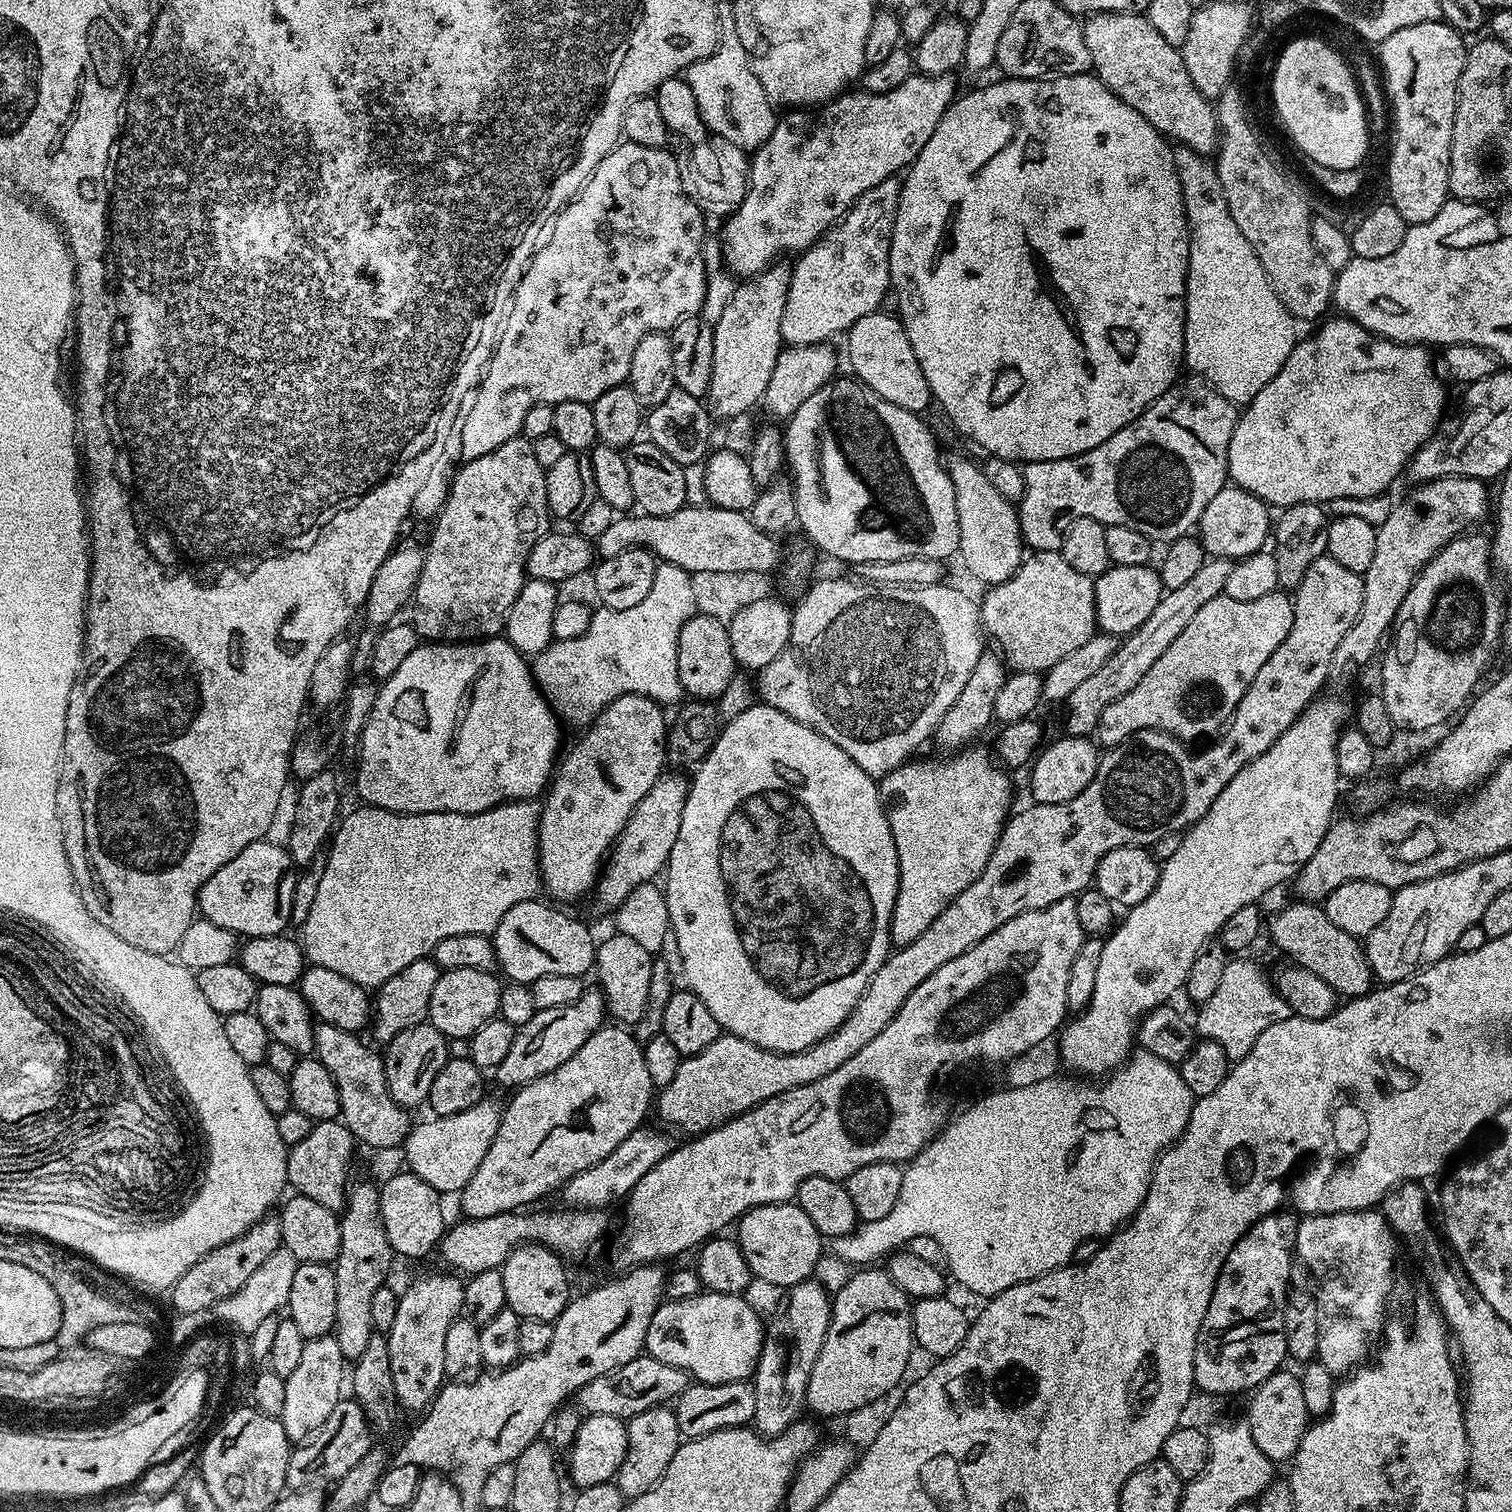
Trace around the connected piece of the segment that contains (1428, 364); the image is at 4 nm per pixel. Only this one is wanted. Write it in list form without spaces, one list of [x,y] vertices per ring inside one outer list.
[[[1336,318],[1340,320],[1325,319],[1319,325],[1313,336],[1297,339],[1294,350],[1290,350],[1290,358],[1286,358],[1286,366],[1258,390],[1258,394],[1239,413],[1234,434],[1230,438],[1230,450],[1228,451],[1228,474],[1231,483],[1237,488],[1254,494],[1258,499],[1269,506],[1275,506],[1283,510],[1295,504],[1322,504],[1336,498],[1366,499],[1371,496],[1378,496],[1389,491],[1391,484],[1401,475],[1405,475],[1408,463],[1412,455],[1420,447],[1437,435],[1440,419],[1444,416],[1444,403],[1448,396],[1440,385],[1441,377],[1438,375],[1437,365],[1434,363],[1434,356],[1431,356],[1429,349],[1422,344],[1396,344],[1381,336],[1376,336],[1370,330],[1366,330],[1358,322],[1347,318]]]

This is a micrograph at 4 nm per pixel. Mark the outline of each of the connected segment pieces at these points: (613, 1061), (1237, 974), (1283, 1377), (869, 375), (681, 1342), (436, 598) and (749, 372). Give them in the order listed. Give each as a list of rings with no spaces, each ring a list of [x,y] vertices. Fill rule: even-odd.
[[[611,1026],[599,1028],[593,1036],[586,1038],[582,1050],[578,1050],[578,1054],[574,1054],[574,1058],[562,1062],[562,1066],[558,1066],[558,1070],[550,1070],[550,1074],[542,1074],[542,1078],[534,1078],[529,1084],[524,1084],[511,1093],[512,1101],[508,1105],[506,1103],[503,1105],[498,1134],[494,1134],[494,1142],[490,1142],[490,1150],[486,1150],[486,1158],[482,1158],[478,1170],[474,1170],[474,1178],[470,1178],[470,1182],[466,1182],[464,1189],[458,1193],[460,1208],[464,1211],[465,1217],[477,1220],[503,1212],[515,1212],[525,1206],[535,1205],[532,1204],[535,1200],[550,1195],[555,1188],[556,1191],[563,1189],[567,1180],[582,1174],[582,1170],[590,1170],[590,1166],[602,1162],[602,1158],[606,1158],[606,1154],[614,1154],[614,1150],[618,1150],[618,1142],[626,1142],[626,1138],[630,1138],[632,1131],[645,1123],[644,1115],[650,1112],[654,1104],[654,1086],[650,1082],[650,1070],[646,1070],[646,1058],[641,1041],[637,1040],[627,1027],[612,1027],[616,1028],[611,1028]]]
[[[1240,956],[1229,959],[1221,984],[1214,995],[1199,1007],[1194,1030],[1199,1037],[1218,1042],[1225,1050],[1229,1061],[1241,1060],[1250,1052],[1258,1035],[1276,1022],[1291,1016],[1291,1008],[1280,996],[1273,983],[1260,978],[1259,970]]]
[[[1287,1370],[1270,1374],[1248,1397],[1250,1398],[1246,1419],[1258,1450],[1262,1450],[1262,1454],[1266,1454],[1266,1458],[1273,1462],[1291,1461],[1293,1454],[1298,1450],[1298,1442],[1302,1442],[1310,1423],[1306,1402],[1302,1398],[1299,1375],[1295,1371],[1292,1373]]]
[[[877,310],[858,318],[846,333],[848,360],[856,371],[853,372],[855,379],[870,386],[870,390],[886,402],[894,402],[894,406],[902,406],[902,410],[924,414],[928,404],[933,403],[926,374],[922,374],[922,366],[918,366],[918,358],[914,358],[914,346],[910,346],[910,338],[906,338],[899,315],[884,311]]]
[[[704,1290],[694,1298],[661,1303],[654,1318],[650,1318],[650,1330],[644,1343],[647,1355],[658,1358],[658,1362],[666,1362],[670,1366],[686,1370],[693,1381],[701,1384],[725,1384],[735,1380],[748,1380],[756,1369],[756,1359],[760,1357],[764,1345],[766,1324],[760,1321],[759,1314],[744,1299],[743,1295],[718,1294]]]
[[[523,434],[510,438],[508,442],[502,442],[498,450],[490,450],[490,454],[482,454],[482,458],[474,458],[467,461],[456,472],[456,477],[452,480],[452,485],[448,488],[448,497],[444,500],[444,509],[440,512],[440,517],[436,520],[436,529],[432,532],[432,537],[426,543],[424,553],[424,565],[422,574],[416,583],[414,593],[414,607],[411,609],[411,623],[416,626],[416,633],[428,642],[471,642],[473,640],[487,640],[496,638],[504,631],[504,623],[510,614],[510,606],[514,606],[514,598],[522,590],[526,579],[526,569],[528,567],[528,555],[530,550],[542,537],[547,536],[550,531],[550,513],[548,510],[548,495],[546,494],[546,478],[548,473],[538,462],[538,457],[534,454],[534,446],[531,440],[527,440]]]
[[[777,262],[769,266],[764,272],[761,272],[759,276],[754,276],[745,279],[743,282],[737,283],[734,294],[730,298],[730,302],[726,302],[726,310],[722,310],[722,318],[718,318],[716,323],[712,325],[712,333],[714,334],[714,370],[712,371],[712,377],[710,378],[710,390],[706,397],[706,404],[713,417],[720,418],[720,416],[725,416],[726,419],[732,420],[735,416],[740,416],[743,412],[750,411],[755,404],[757,407],[757,405],[763,401],[764,391],[770,382],[770,374],[774,374],[774,362],[778,362],[778,354],[784,344],[784,339],[782,338],[782,310],[786,310],[786,298],[788,297],[791,281],[791,267],[789,267],[787,263],[784,265],[784,262]]]

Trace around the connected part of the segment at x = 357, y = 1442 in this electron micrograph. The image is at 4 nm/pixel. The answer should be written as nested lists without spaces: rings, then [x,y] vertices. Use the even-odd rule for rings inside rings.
[[[341,1398],[338,1406],[330,1413],[330,1418],[318,1426],[315,1434],[297,1443],[289,1451],[286,1466],[286,1485],[289,1489],[314,1488],[331,1485],[349,1473],[366,1453],[374,1447],[374,1433],[366,1414],[354,1398]]]

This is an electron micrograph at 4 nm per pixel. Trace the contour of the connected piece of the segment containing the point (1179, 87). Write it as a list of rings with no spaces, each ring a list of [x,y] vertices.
[[[1093,12],[1083,21],[1086,46],[1090,50],[1092,72],[1126,106],[1134,106],[1150,126],[1154,126],[1169,141],[1208,156],[1215,153],[1220,143],[1220,128],[1216,125],[1216,109],[1213,101],[1207,100],[1190,82],[1186,74],[1186,62],[1180,57],[1180,49],[1170,46],[1154,26],[1150,26],[1147,15],[1135,12]]]

